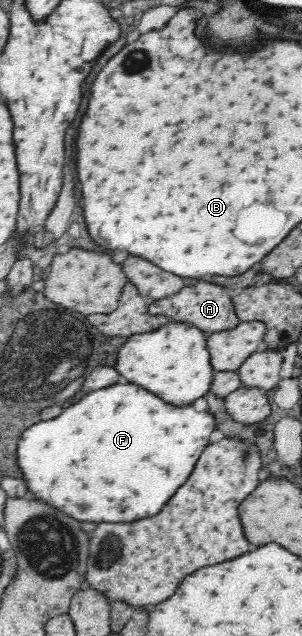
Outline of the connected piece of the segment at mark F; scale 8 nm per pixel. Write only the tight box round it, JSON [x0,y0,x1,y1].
[16,382,215,523]

